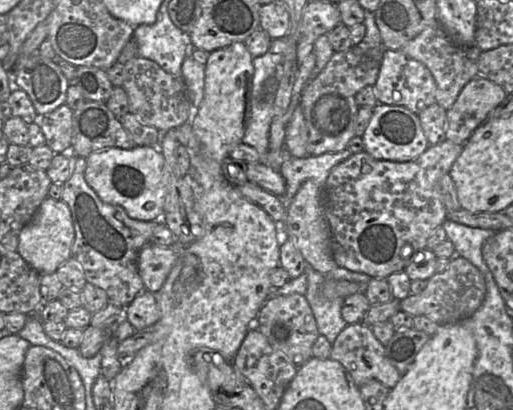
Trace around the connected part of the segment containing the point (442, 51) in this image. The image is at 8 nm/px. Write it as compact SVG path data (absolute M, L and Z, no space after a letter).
M437 20L419 35L408 41L400 51L406 56L420 61L432 73L436 83L436 103L448 110L456 101L464 86L477 74L481 50L476 46L461 46L454 43Z

